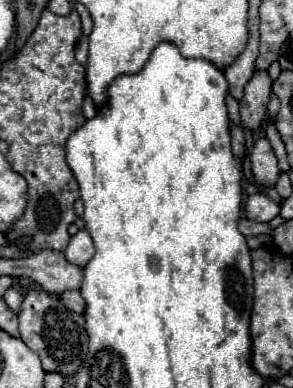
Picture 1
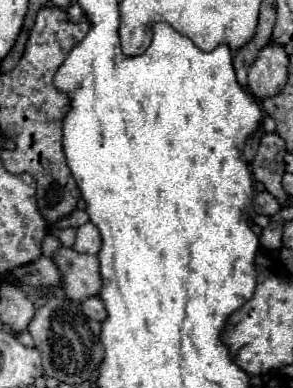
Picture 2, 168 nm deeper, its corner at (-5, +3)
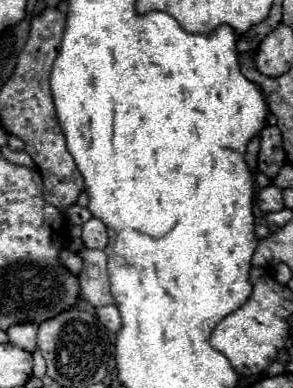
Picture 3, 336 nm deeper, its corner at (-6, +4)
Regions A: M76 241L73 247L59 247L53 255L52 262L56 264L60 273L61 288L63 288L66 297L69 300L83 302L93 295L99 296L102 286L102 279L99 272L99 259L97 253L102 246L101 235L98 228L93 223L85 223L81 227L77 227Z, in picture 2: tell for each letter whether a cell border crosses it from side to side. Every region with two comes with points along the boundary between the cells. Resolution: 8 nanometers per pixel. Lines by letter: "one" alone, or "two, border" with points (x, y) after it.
A: two, border (71, 248), (81, 253), (96, 255)

